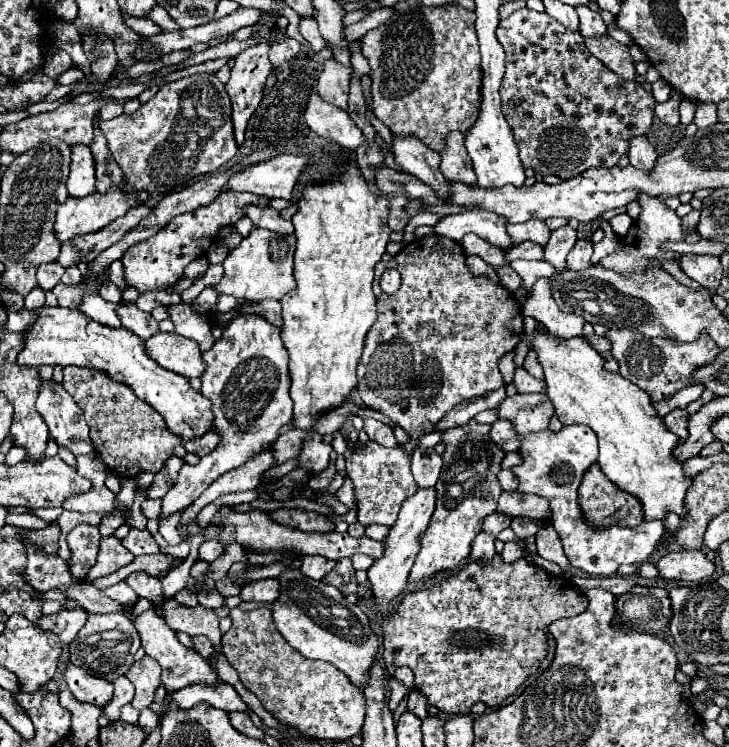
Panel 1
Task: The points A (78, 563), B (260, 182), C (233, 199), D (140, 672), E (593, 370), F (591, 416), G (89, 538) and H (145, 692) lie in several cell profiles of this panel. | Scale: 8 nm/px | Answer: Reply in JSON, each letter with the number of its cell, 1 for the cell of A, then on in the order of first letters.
{"A":1,"B":2,"C":3,"D":4,"E":5,"F":5,"G":1,"H":4}

